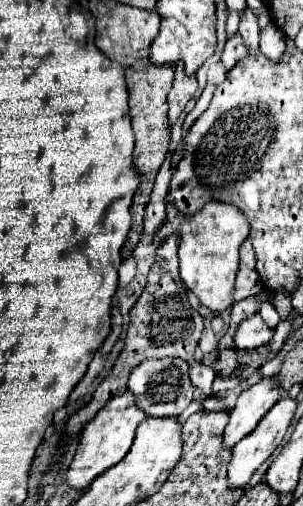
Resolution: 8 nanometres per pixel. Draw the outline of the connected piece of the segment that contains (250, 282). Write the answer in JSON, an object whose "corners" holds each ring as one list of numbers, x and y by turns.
{"corners":[[247,239,241,245,241,265,235,279,235,303,241,299,247,299,251,295,257,295,261,291,261,281,255,271,255,251,251,247,251,241]]}

